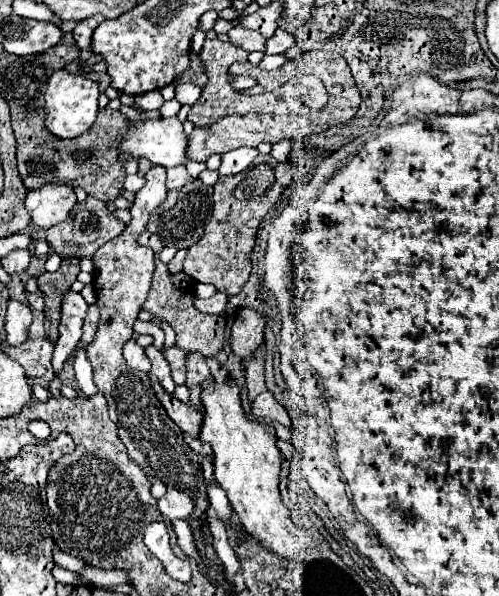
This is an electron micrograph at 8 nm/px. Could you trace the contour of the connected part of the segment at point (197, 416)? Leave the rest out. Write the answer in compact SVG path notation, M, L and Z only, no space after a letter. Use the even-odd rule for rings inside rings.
M149 374L151 378L151 386L155 390L155 396L159 398L159 402L163 404L165 412L173 418L173 422L189 436L193 438L199 438L199 430L201 430L201 422L203 422L203 412L201 410L195 410L195 408L189 408L185 402L177 400L175 396L167 394L163 390L163 386L159 386L157 378L153 374Z

